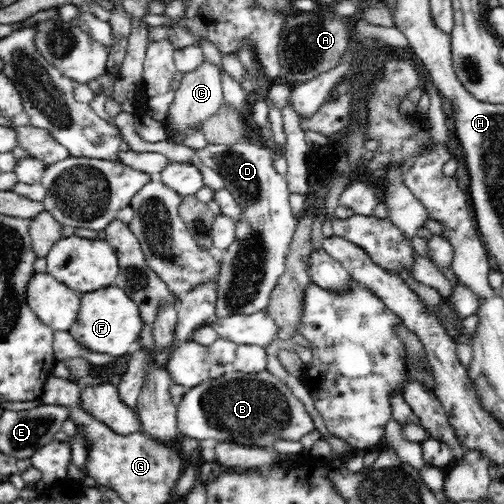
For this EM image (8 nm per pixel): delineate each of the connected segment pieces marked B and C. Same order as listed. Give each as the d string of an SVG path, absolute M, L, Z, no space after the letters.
M228 368L218 378L187 389L178 404L178 430L196 441L233 442L250 448L276 448L276 440L298 442L314 430L312 419L292 388L268 371L244 372Z
M205 64L196 71L184 74L180 80L180 88L174 94L174 100L170 103L168 114L162 123L166 130L165 140L170 144L184 144L178 141L178 136L184 136L189 131L201 129L203 125L223 106L223 89L221 74L216 66Z

